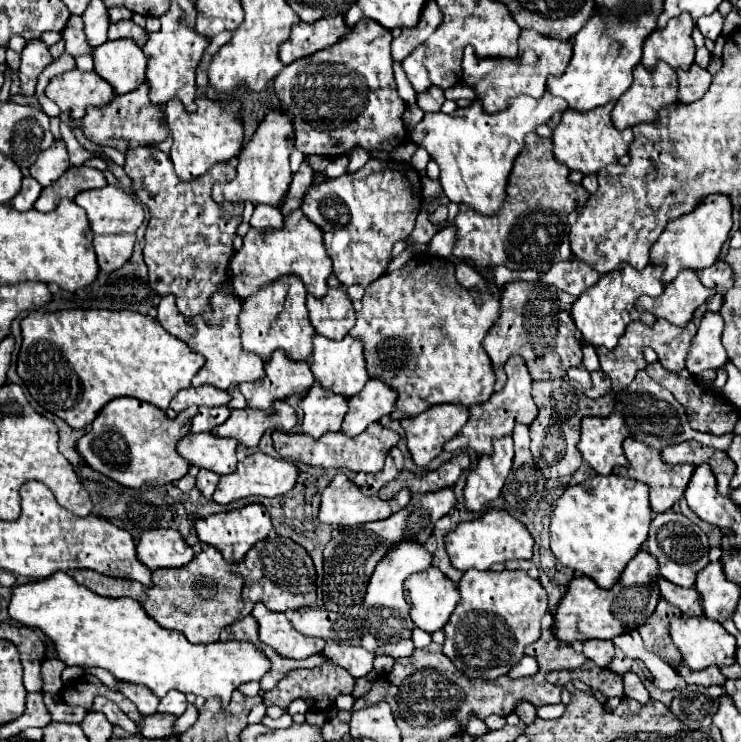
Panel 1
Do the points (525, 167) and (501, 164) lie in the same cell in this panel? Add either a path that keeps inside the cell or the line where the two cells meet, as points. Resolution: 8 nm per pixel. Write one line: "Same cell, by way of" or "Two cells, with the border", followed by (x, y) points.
Two cells, with the border (504, 205), (507, 204), (507, 188), (516, 159), (526, 146), (527, 136), (535, 132)

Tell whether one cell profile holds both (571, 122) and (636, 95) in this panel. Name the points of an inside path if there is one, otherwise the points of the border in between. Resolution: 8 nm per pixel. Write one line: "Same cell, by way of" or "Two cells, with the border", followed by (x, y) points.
Two cells, with the border (617, 100), (616, 106), (614, 107), (614, 110), (611, 114), (612, 121), (614, 122), (616, 129), (619, 129), (620, 131), (628, 131)

